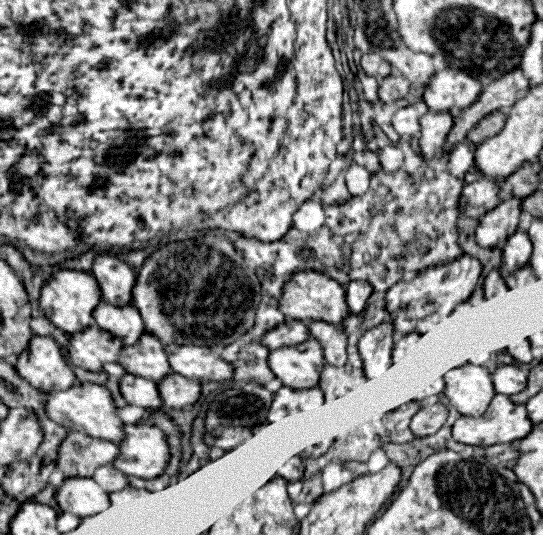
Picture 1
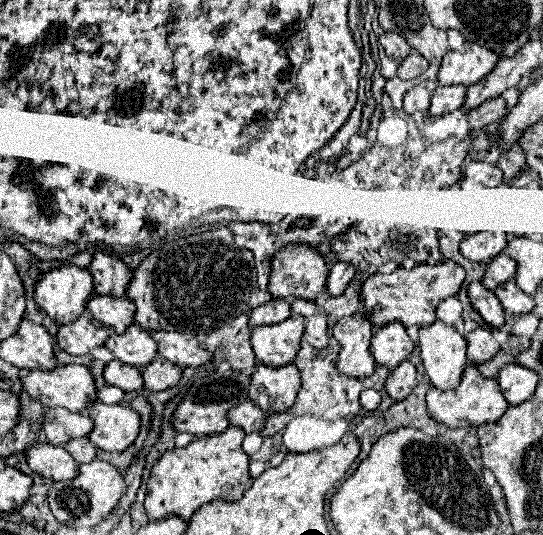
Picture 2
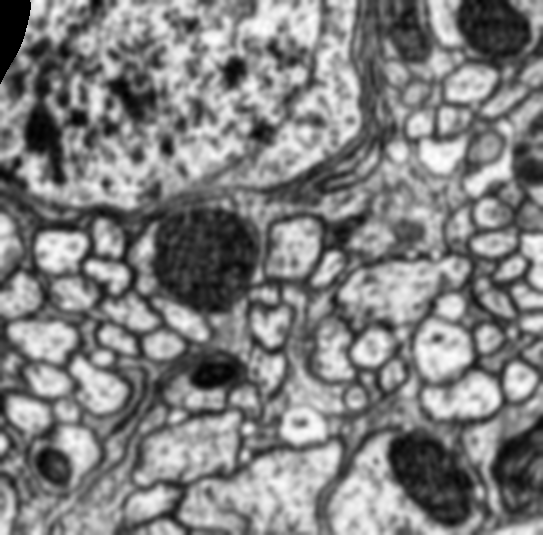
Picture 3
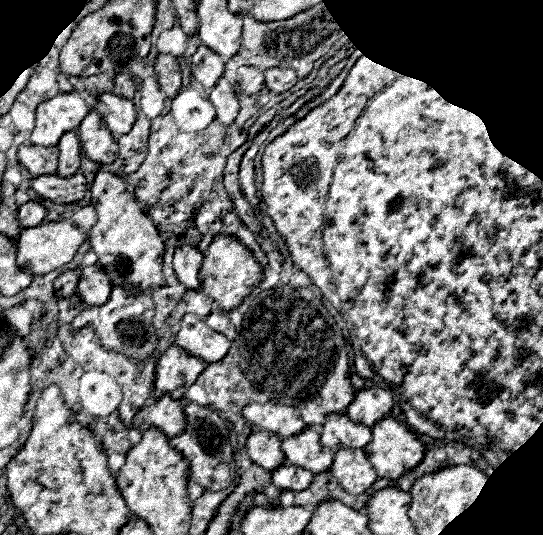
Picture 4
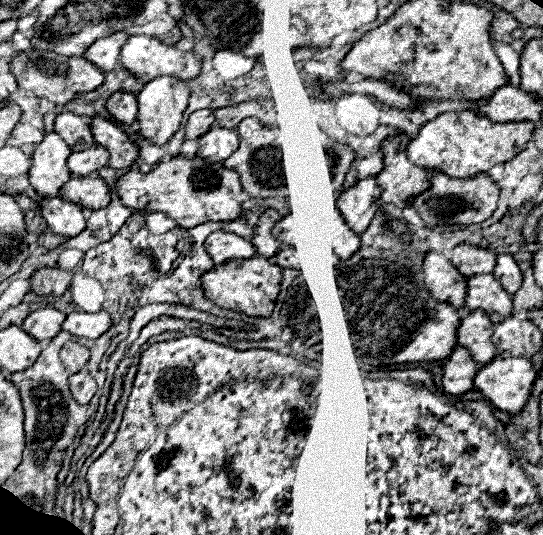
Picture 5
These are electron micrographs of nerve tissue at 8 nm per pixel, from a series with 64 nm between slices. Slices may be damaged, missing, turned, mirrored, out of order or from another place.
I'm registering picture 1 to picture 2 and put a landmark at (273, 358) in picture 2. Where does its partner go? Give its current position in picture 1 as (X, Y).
(291, 375)

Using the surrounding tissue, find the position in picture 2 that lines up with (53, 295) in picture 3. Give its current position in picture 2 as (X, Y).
(55, 337)

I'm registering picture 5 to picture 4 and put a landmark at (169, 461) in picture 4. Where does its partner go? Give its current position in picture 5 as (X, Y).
(448, 159)

